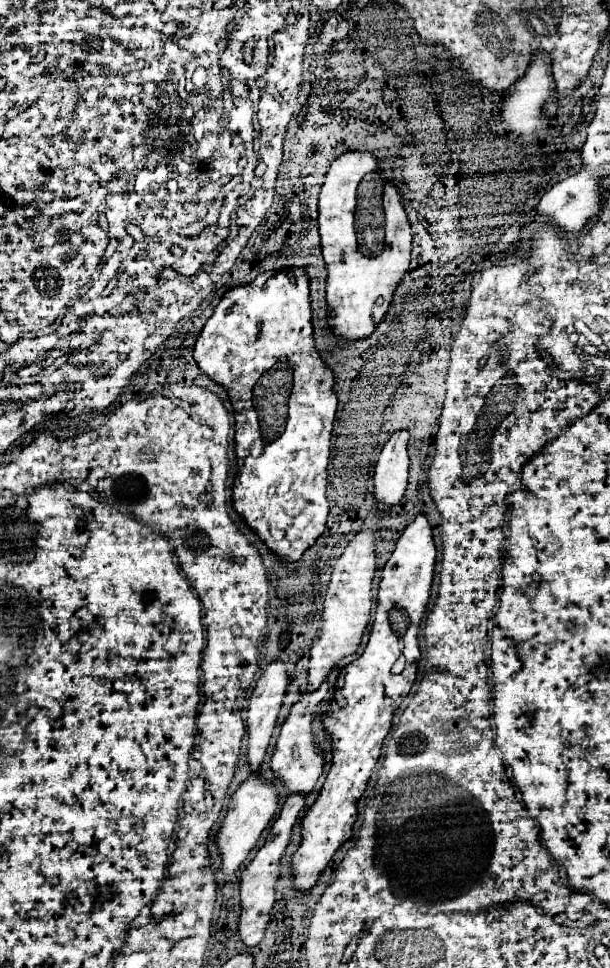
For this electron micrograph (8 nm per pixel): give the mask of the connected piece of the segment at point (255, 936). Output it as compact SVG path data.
M291 793L285 799L285 805L281 807L281 813L279 813L277 821L273 823L265 845L257 851L255 859L241 873L239 935L241 935L241 939L243 939L243 943L247 947L255 947L263 939L263 933L265 933L265 927L267 927L267 921L269 921L269 911L273 909L273 903L275 903L275 889L277 889L277 883L279 883L279 863L281 863L281 857L283 857L283 853L285 853L285 849L289 845L293 827L295 827L297 819L299 819L299 813L301 813L303 807L305 807L303 793Z

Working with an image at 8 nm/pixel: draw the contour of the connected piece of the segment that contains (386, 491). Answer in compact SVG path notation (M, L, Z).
M393 431L383 445L379 461L375 465L375 499L381 511L397 505L407 487L409 475L409 431Z

